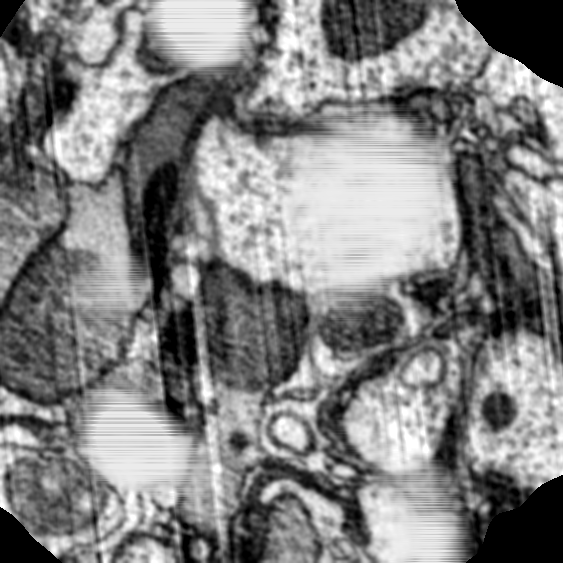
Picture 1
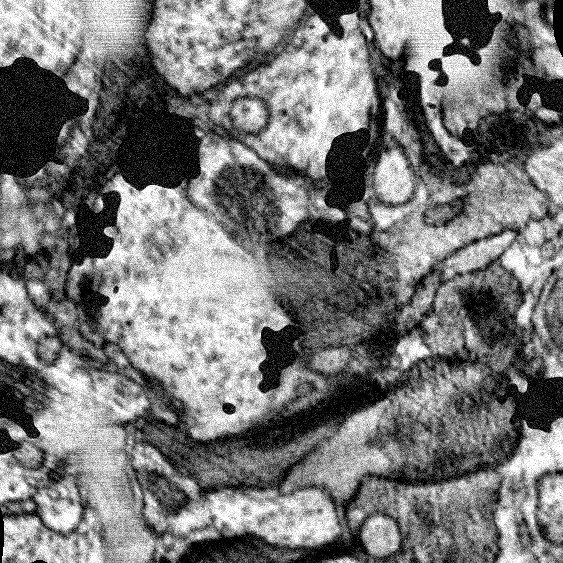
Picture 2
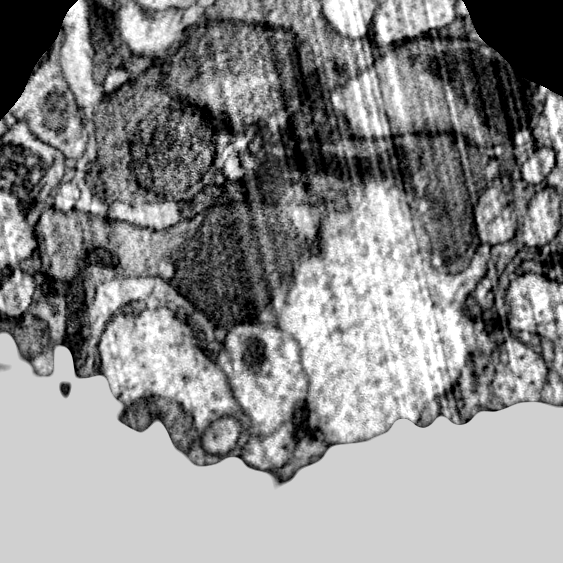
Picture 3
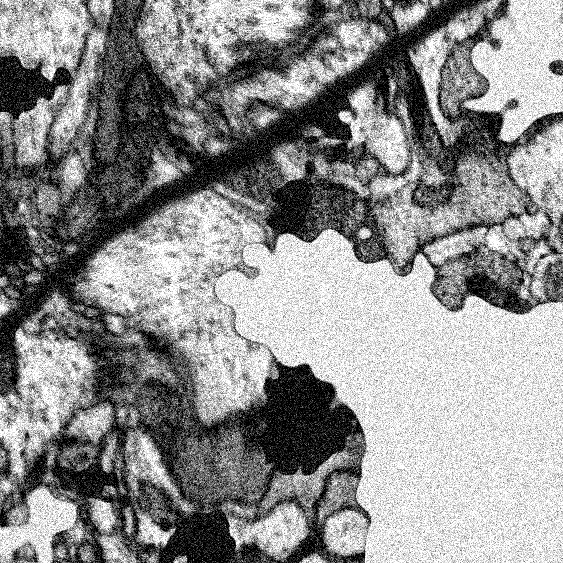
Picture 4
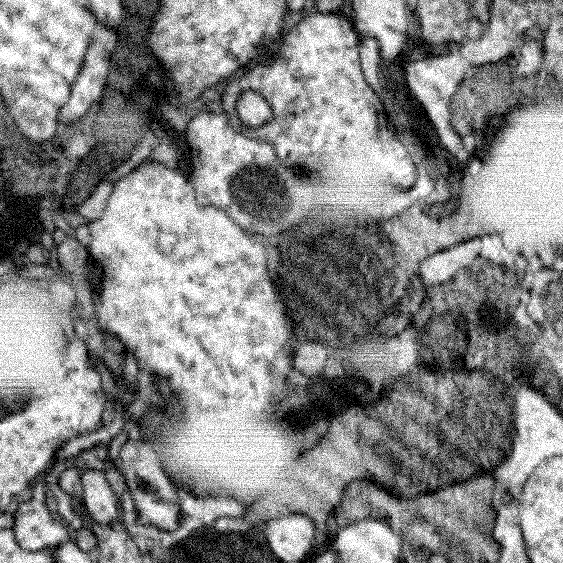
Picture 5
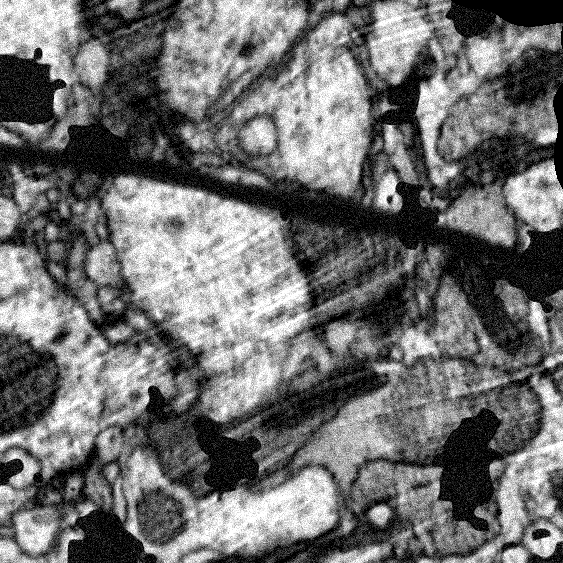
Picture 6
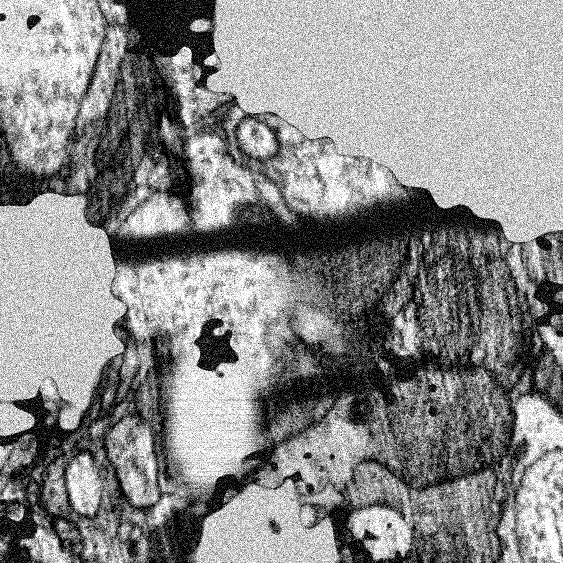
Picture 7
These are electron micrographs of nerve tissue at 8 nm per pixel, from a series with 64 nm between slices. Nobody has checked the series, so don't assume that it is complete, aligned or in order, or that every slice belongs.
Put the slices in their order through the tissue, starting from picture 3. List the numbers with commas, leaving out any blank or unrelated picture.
3, 7, 5, 4, 2, 6, 1

